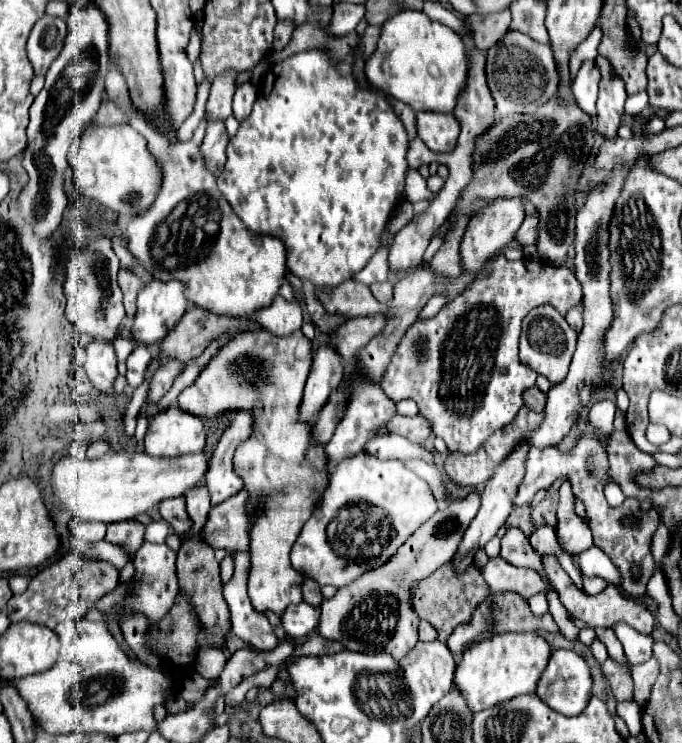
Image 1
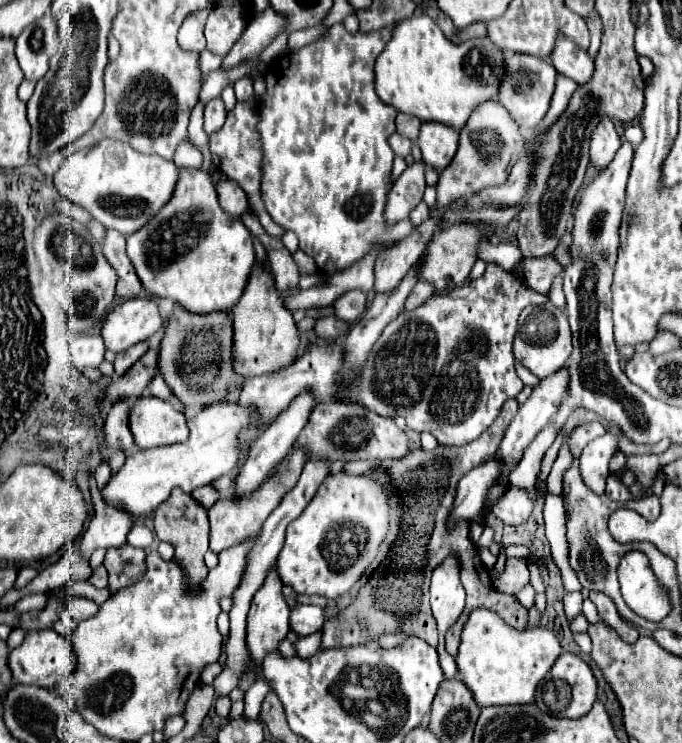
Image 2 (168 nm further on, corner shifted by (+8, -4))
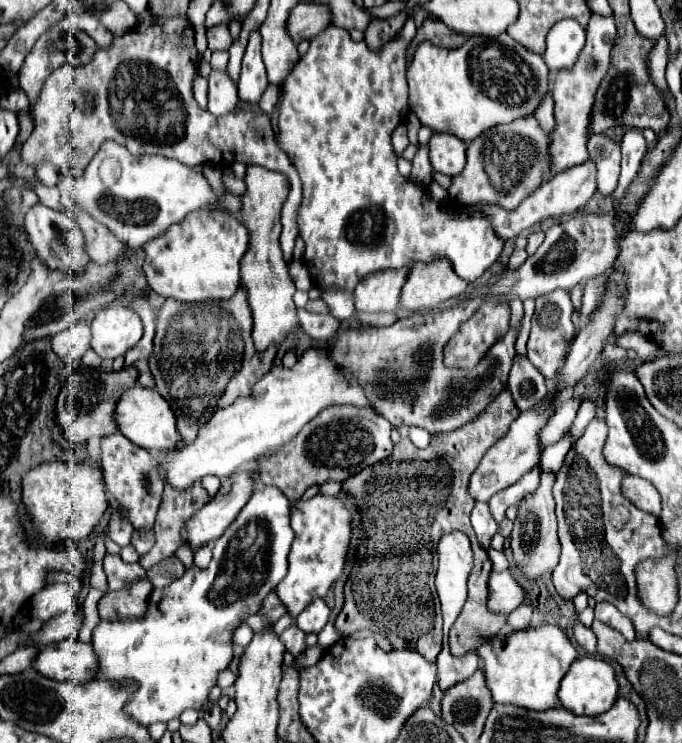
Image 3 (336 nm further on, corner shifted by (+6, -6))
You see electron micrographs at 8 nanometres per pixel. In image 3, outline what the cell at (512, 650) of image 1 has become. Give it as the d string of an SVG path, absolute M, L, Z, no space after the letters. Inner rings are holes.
M552 624L512 632L510 636L494 636L478 646L478 656L484 660L484 672L494 702L514 704L528 710L548 710L558 706L558 688L570 664L578 658L576 648L566 634Z

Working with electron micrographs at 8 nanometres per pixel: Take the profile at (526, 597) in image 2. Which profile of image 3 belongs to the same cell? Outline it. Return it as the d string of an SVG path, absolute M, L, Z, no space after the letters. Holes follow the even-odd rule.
M492 572L488 580L488 610L508 616L524 600L522 586L510 576L510 572Z

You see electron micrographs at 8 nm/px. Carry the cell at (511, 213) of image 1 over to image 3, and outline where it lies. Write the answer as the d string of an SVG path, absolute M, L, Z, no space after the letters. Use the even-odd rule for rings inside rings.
M414 264L402 286L400 304L408 312L428 312L442 302L462 296L468 284L456 276L450 264Z

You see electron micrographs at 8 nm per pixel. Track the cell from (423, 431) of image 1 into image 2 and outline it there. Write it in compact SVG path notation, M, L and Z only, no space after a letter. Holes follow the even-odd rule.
M328 400L328 402L318 402L316 408L312 410L310 414L310 420L308 420L308 426L304 426L300 438L296 444L304 442L304 446L312 446L312 458L318 458L318 456L324 456L324 458L330 458L330 460L360 460L360 458L404 458L410 450L410 438L404 430L400 430L392 418L384 418L368 408L364 408L362 404L342 404L342 402L334 402L334 400Z

